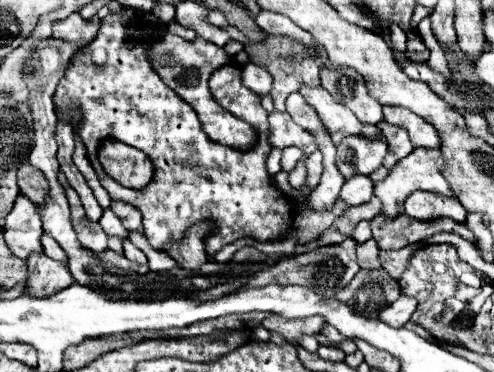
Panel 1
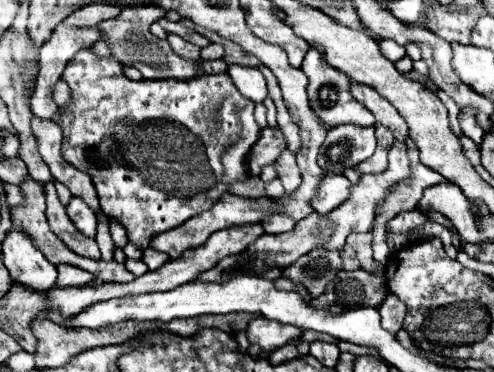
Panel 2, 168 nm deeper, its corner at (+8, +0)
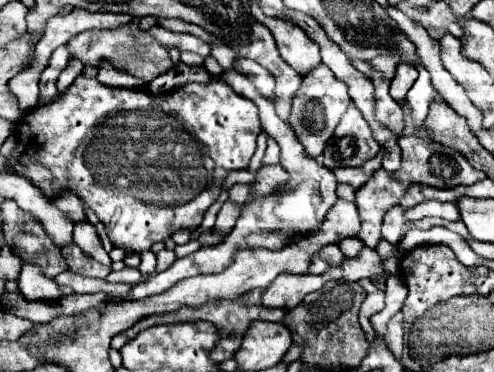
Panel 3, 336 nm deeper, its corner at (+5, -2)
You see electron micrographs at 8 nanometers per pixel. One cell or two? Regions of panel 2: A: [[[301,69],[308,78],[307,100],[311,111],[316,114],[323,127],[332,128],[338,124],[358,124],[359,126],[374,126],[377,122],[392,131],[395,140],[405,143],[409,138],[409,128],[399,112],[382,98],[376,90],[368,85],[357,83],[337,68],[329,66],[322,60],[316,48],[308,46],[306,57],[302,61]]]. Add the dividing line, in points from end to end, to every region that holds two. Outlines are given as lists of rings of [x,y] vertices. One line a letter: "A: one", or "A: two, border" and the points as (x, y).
A: two, border (351, 80), (351, 95), (376, 121)

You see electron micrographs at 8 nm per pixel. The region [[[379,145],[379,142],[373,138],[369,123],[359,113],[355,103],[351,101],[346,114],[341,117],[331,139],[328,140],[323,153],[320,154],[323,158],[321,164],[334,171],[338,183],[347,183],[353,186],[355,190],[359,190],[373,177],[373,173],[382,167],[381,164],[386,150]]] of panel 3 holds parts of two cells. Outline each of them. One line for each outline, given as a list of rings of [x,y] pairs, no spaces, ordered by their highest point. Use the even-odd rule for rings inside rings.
[[[351,101],[346,114],[341,117],[331,139],[320,154],[323,158],[321,164],[332,171],[341,167],[363,166],[363,163],[379,153],[382,148],[379,145],[373,138],[369,123]]]
[[[380,148],[379,153],[371,158],[363,166],[358,167],[341,167],[334,170],[338,183],[347,183],[353,186],[355,190],[359,190],[362,186],[373,177],[376,170],[382,167],[383,156],[385,156],[385,148]]]

